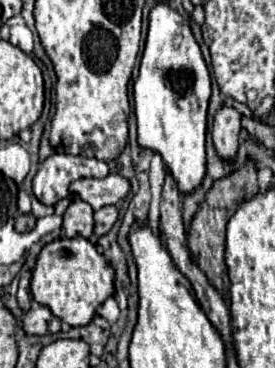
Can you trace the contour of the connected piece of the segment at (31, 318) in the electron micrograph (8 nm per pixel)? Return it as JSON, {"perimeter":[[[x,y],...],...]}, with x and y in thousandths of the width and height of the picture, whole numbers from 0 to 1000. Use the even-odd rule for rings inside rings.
{"perimeter":[[[116,821],[116,837],[87,853],[80,886],[95,908],[131,908],[131,913],[218,902],[218,870],[182,848],[182,837],[138,821]]]}

